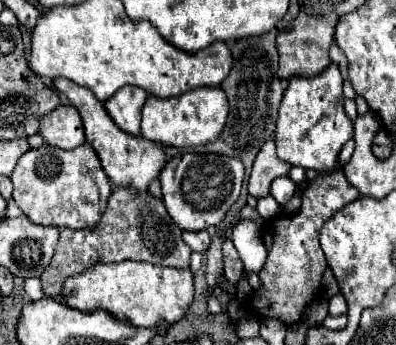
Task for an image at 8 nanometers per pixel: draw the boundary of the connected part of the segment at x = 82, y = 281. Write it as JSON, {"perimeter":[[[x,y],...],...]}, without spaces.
{"perimeter":[[[118,262],[118,264],[98,264],[70,280],[66,280],[62,290],[62,300],[82,312],[106,310],[120,322],[128,322],[136,328],[158,328],[162,324],[172,326],[184,318],[188,306],[192,304],[194,284],[192,272],[162,268],[148,262]]]}

